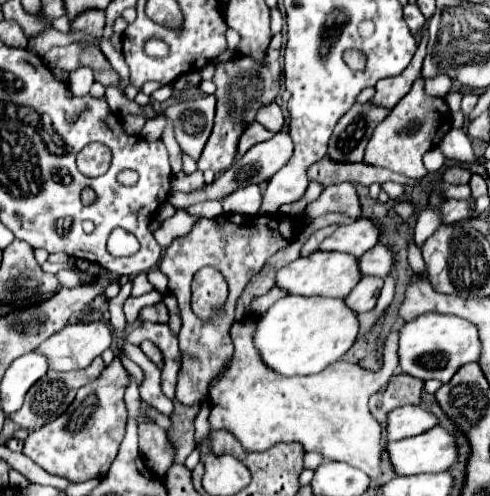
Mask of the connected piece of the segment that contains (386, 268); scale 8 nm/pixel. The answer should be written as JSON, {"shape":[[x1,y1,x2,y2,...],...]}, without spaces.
{"shape":[[377,244,377,246,373,246,373,250,365,252,359,258,359,268,363,274,385,278,391,272,393,262,395,262,395,258,393,258,391,248,385,244]]}

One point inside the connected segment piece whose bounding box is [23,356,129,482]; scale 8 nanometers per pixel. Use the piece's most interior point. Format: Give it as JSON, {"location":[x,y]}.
{"location":[81,444]}

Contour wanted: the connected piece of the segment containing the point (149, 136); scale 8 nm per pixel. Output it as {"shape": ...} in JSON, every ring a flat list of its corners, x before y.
{"shape":[[163,114,159,118,146,121,141,131,141,137,147,141,159,140,166,127,166,123,167,121]]}

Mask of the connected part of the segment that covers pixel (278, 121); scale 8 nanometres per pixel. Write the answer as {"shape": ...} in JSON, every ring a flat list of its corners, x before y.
{"shape":[[277,102,269,104,269,106,263,106,259,112,257,112,257,122,263,124,265,128,269,128,271,132,277,132,277,130,283,130,283,124,285,124,285,116,283,116,283,110]]}

